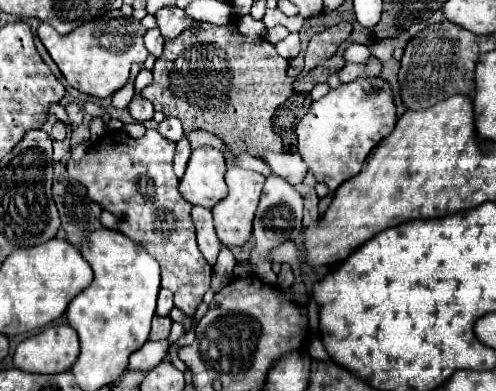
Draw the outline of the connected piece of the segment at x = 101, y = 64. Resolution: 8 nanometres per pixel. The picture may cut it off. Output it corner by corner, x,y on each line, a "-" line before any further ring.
118,17
118,19
94,19
68,35
60,35
52,25
40,23
38,37
48,49
54,63
60,67
64,79
70,87
80,93
104,99
114,95
128,83
128,73
132,63
144,63
148,57
148,49
144,47
146,27
134,17

